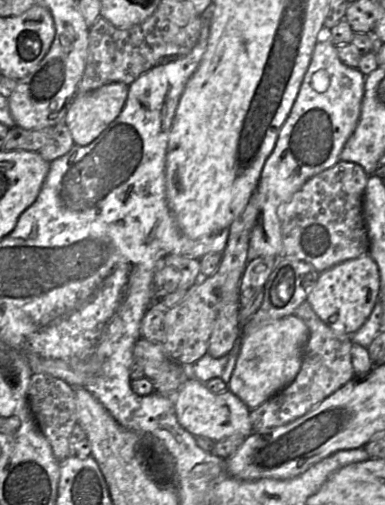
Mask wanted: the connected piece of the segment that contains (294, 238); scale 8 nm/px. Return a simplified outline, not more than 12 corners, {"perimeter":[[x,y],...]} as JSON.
{"perimeter":[[339,161],[283,206],[283,254],[319,273],[369,251],[369,175]]}

